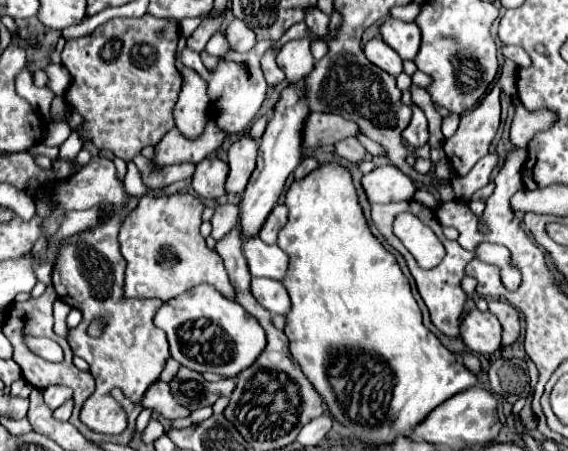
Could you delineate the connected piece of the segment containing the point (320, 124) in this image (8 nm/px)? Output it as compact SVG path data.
M310 113L304 123L302 131L302 145L304 147L318 147L318 145L332 145L340 139L356 135L358 127L352 121L346 121L334 113Z

